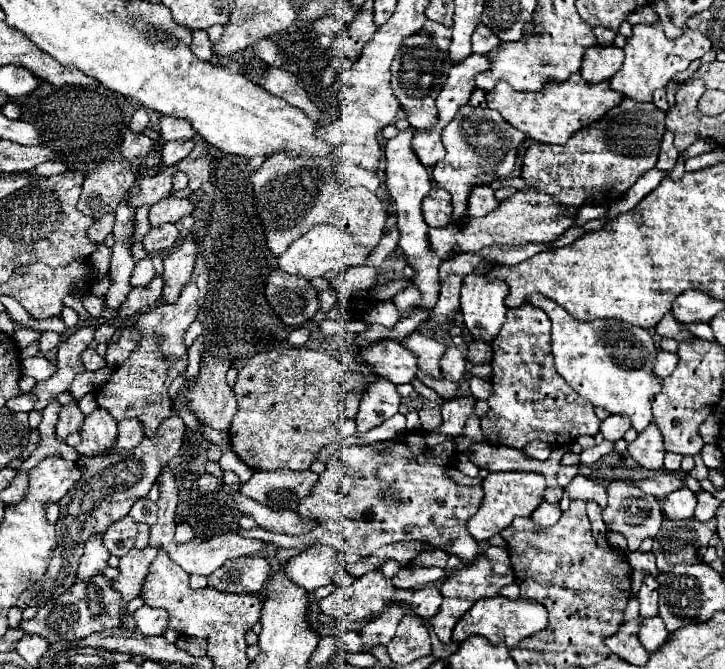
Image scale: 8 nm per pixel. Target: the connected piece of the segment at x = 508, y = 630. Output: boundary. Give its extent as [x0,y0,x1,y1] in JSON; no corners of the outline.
[452,596,548,650]

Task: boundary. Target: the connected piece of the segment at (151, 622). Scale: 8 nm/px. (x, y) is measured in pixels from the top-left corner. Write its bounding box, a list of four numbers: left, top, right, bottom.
[134,606,168,636]

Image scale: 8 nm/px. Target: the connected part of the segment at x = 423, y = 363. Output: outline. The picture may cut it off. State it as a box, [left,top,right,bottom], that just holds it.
[402,332,446,380]

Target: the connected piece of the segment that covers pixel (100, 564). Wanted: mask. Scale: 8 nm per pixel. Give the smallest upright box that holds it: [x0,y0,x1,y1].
[76,534,110,580]

